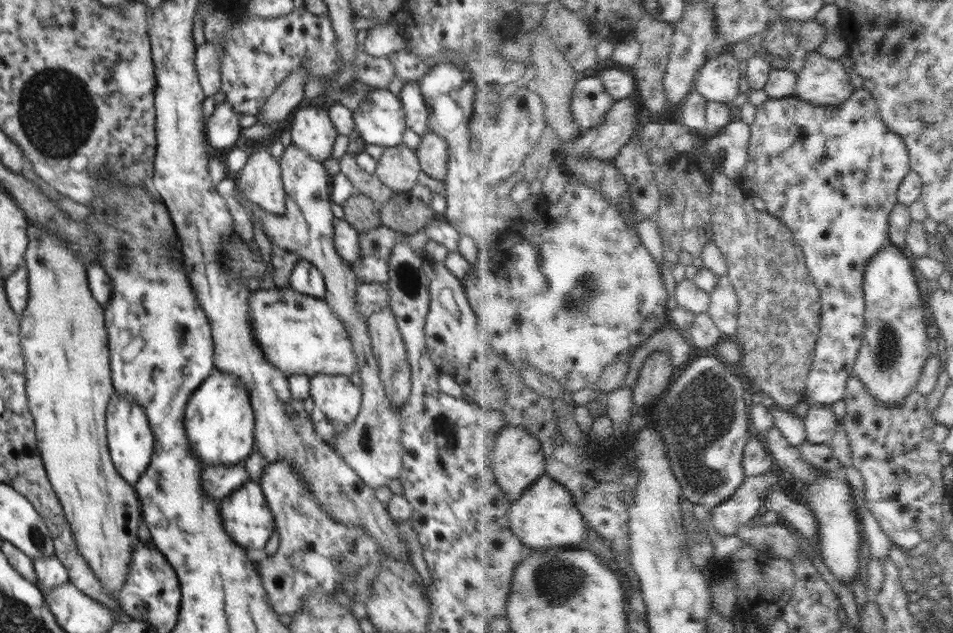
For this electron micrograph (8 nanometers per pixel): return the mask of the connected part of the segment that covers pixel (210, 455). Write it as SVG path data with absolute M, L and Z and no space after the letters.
M218 370L206 377L193 396L190 396L184 412L190 447L194 449L194 457L198 457L204 468L218 465L230 467L245 462L254 452L255 422L248 389L234 375Z

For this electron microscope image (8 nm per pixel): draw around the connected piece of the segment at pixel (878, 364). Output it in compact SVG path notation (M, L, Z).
M890 244L870 261L865 274L868 330L854 374L864 381L874 398L886 404L886 408L906 404L920 386L922 368L928 360L922 290L914 268L908 249Z

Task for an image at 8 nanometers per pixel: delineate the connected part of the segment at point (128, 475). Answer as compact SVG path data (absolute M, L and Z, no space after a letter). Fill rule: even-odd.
M115 391L106 412L106 428L108 452L115 470L126 482L135 485L142 473L148 469L153 456L154 435L150 430L146 412L142 412L142 407L138 404L132 404L130 400L118 396Z

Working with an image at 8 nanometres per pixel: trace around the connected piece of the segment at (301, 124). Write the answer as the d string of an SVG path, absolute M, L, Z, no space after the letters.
M305 105L296 109L290 124L291 142L323 163L332 157L333 144L339 132L328 114L328 107Z

